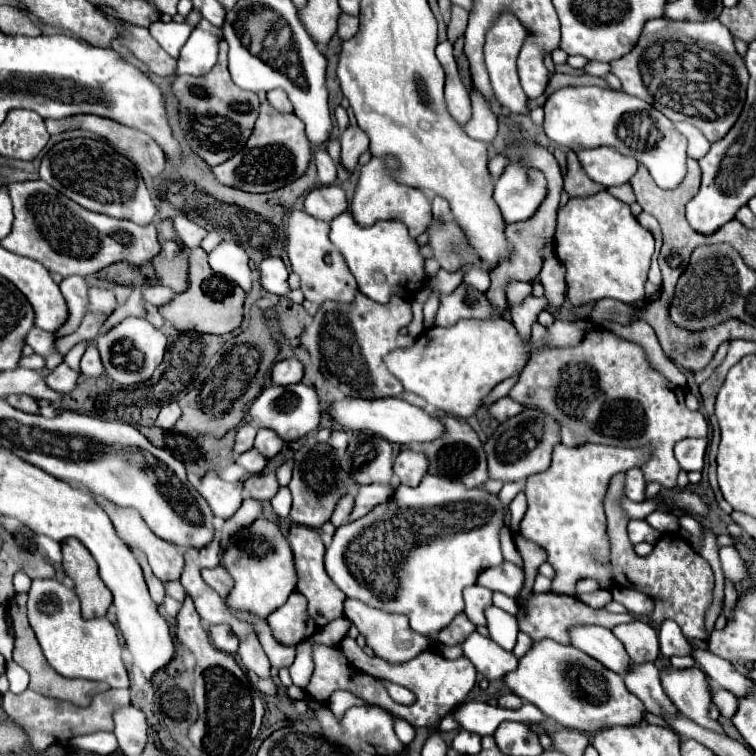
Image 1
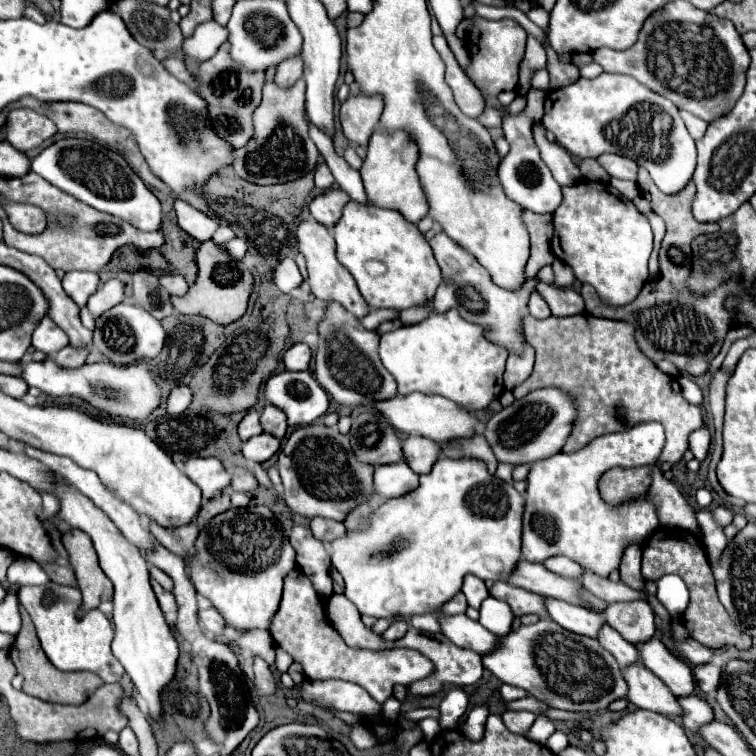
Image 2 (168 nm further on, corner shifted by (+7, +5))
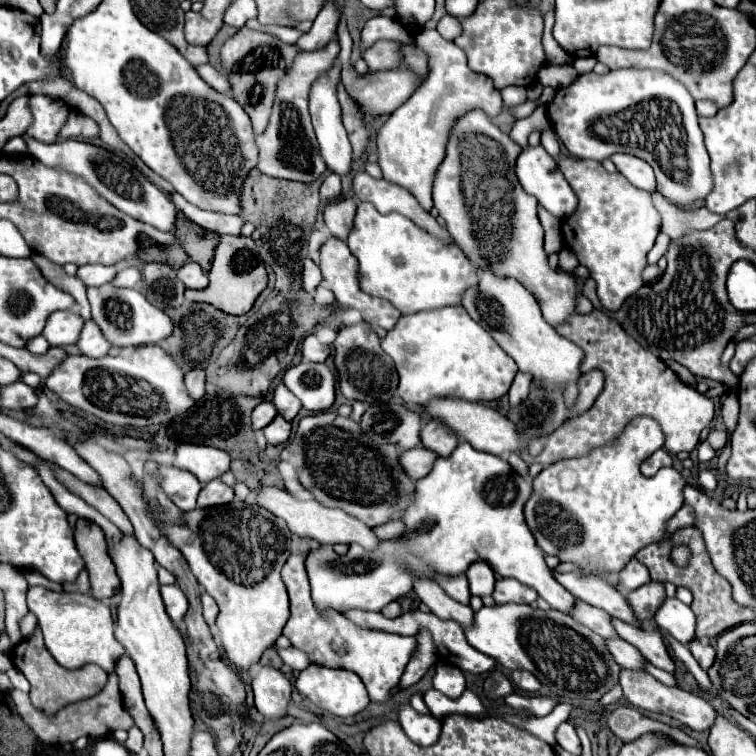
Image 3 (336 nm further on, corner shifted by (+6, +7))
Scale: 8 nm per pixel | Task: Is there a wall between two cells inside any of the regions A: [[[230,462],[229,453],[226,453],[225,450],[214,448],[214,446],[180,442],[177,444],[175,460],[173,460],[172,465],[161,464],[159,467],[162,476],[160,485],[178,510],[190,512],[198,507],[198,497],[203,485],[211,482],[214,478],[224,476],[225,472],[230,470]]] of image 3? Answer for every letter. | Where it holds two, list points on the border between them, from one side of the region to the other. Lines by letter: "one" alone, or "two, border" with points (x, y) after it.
A: two, border (172, 466), (185, 469), (202, 485)

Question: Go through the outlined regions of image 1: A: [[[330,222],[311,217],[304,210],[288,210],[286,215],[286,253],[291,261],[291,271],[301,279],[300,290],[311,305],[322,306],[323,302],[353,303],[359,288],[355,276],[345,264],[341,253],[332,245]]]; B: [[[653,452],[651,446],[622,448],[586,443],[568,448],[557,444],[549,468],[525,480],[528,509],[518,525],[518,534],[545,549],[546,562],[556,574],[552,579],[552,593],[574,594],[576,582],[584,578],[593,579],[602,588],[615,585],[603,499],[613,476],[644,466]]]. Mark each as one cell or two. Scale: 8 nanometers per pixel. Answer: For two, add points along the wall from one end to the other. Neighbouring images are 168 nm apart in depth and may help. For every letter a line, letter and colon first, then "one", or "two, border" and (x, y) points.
A: one
B: one

